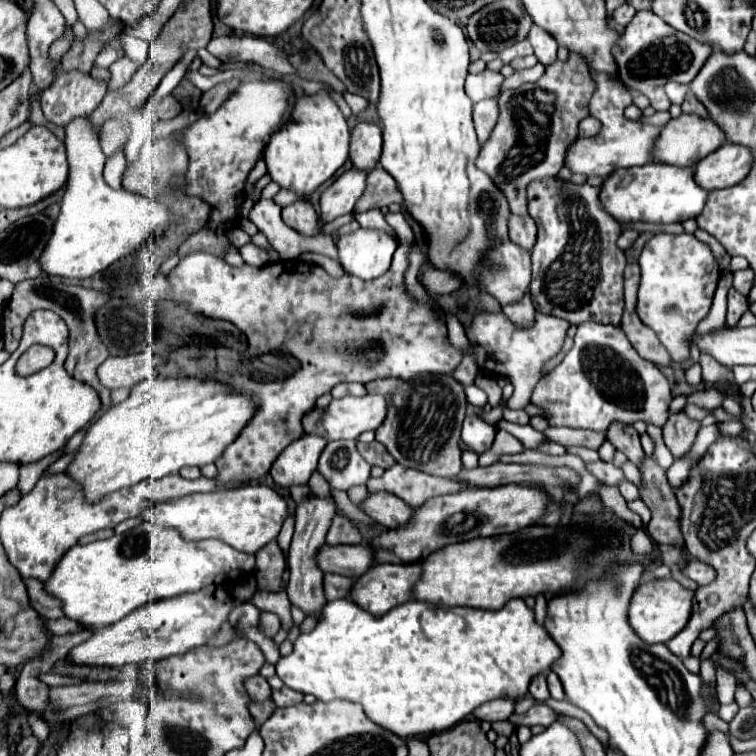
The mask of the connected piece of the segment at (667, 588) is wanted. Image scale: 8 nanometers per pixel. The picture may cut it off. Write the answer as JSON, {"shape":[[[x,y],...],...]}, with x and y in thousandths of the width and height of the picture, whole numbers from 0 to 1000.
{"shape":[[[860,767],[847,772],[833,794],[831,823],[847,847],[854,852],[878,852],[892,844],[910,823],[918,783],[899,775],[894,767]]]}

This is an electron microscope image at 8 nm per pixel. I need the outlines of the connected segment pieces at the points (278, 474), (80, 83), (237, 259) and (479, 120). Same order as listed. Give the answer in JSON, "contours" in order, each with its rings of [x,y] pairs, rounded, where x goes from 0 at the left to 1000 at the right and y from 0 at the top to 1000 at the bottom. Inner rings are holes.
{"contours":[[[[402,574],[386,585],[360,614],[357,627],[362,638],[373,646],[381,646],[386,640],[405,640],[415,627],[421,606],[431,587],[434,582],[418,574]]],[[[87,95],[77,101],[53,127],[56,148],[71,167],[90,167],[101,156],[114,156],[132,140],[140,124],[138,108],[108,95]]],[[[302,323],[302,328],[296,331],[296,339],[294,339],[294,341],[296,341],[302,349],[307,349],[307,352],[320,352],[320,349],[323,349],[315,328],[307,325],[307,323]]],[[[656,130],[638,132],[627,138],[627,169],[635,188],[643,188],[653,164],[659,159],[659,138]]]]}

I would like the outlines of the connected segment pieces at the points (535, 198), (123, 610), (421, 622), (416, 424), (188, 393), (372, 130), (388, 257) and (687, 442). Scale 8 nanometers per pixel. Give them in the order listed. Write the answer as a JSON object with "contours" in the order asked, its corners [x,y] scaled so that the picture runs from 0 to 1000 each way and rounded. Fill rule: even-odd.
{"contours":[[[[738,233],[714,235],[698,243],[698,283],[712,299],[709,323],[701,331],[704,336],[704,373],[701,389],[712,413],[746,421],[754,429],[767,429],[786,423],[794,429],[823,431],[825,413],[825,352],[828,339],[815,325],[815,315],[823,310],[820,296],[796,275],[794,249],[780,243],[749,241]]],[[[188,690],[164,706],[95,722],[74,746],[69,767],[58,775],[82,794],[82,807],[90,817],[106,825],[146,828],[196,796],[262,783],[278,772],[299,772],[299,767],[315,767],[320,759],[336,757],[336,751],[336,733],[307,728],[307,722],[291,714],[251,717],[233,698]]],[[[458,791],[429,799],[418,831],[392,844],[386,865],[370,870],[365,878],[365,892],[386,913],[415,918],[426,929],[444,923],[474,929],[492,955],[537,976],[545,971],[593,966],[603,960],[603,955],[619,950],[640,929],[656,923],[688,926],[704,894],[728,886],[741,865],[738,852],[728,844],[722,831],[706,823],[706,807],[701,807],[690,791],[677,791],[664,807],[545,794],[500,817]]],[[[563,495],[545,505],[526,500],[492,503],[484,508],[489,521],[508,521],[513,529],[513,550],[503,569],[497,569],[497,582],[511,590],[524,614],[571,627],[603,632],[611,622],[608,611],[608,566],[616,550],[616,524],[614,511],[598,497]]],[[[259,500],[190,503],[175,513],[169,529],[151,534],[119,561],[108,590],[87,619],[87,627],[106,640],[111,661],[116,667],[127,667],[138,656],[161,648],[164,643],[177,643],[198,632],[217,632],[222,627],[238,627],[238,622],[246,616],[267,619],[283,611],[328,561],[336,545],[336,532],[328,532],[325,524],[317,526],[317,521],[302,521],[302,516],[296,516],[296,511],[288,505],[267,505]]],[[[479,161],[466,172],[463,212],[468,222],[492,225],[505,204],[505,172],[500,164]]],[[[474,302],[463,310],[447,310],[444,315],[450,352],[479,370],[505,365],[516,354],[524,325],[521,312],[495,302]]],[[[905,545],[889,548],[884,553],[884,558],[878,563],[878,587],[889,598],[892,608],[910,603],[910,598],[918,590],[923,569],[926,569],[926,558],[907,553]]]]}

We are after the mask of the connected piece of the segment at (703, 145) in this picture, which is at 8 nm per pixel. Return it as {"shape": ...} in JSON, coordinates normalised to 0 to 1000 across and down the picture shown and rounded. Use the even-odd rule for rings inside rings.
{"shape":[[[902,151],[897,156],[889,156],[878,167],[876,177],[868,185],[865,212],[892,220],[921,220],[921,214],[950,198],[958,188],[960,188],[960,177],[942,156],[921,156],[921,151]]]}

